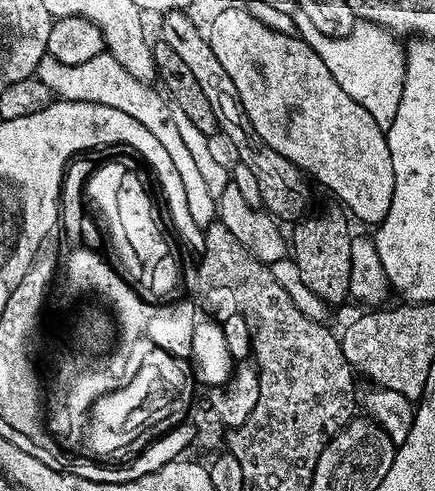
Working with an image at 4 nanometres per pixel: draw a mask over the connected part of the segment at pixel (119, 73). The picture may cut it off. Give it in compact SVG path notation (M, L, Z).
M105 51L76 66L67 66L66 63L60 63L58 59L46 55L41 59L34 76L46 87L50 87L52 94L61 101L102 103L106 107L126 111L126 115L138 119L138 123L142 123L142 127L146 127L146 131L150 131L150 135L154 135L154 139L162 143L162 148L170 155L170 159L174 159L174 171L178 171L178 179L182 179L182 187L186 187L186 207L190 207L190 219L194 219L194 223L202 227L217 220L217 198L206 191L206 183L203 182L186 143L182 143L178 127L174 127L169 102L163 96L160 98L145 82L134 79L130 71L126 71L126 67L122 67L122 63L118 63L118 59L114 59L111 53Z

